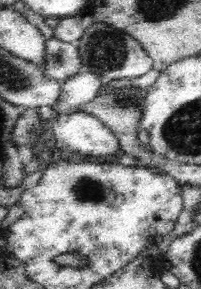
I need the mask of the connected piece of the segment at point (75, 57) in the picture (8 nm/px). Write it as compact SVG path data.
M55 36L46 39L44 73L59 81L82 71L82 57L75 43L64 42Z

